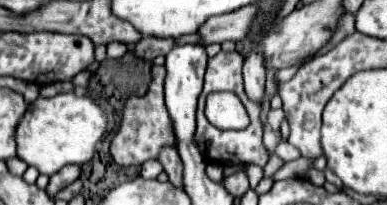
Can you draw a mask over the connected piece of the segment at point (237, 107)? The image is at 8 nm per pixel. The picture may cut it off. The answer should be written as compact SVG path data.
M213 92L207 96L205 116L221 130L243 130L249 126L249 116L241 100L233 92Z

